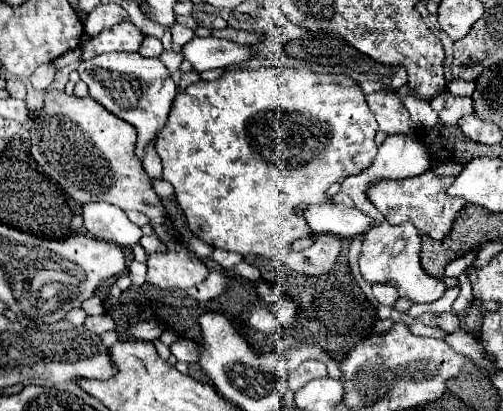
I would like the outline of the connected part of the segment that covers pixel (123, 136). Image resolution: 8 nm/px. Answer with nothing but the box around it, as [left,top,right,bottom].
[30,91,174,244]

